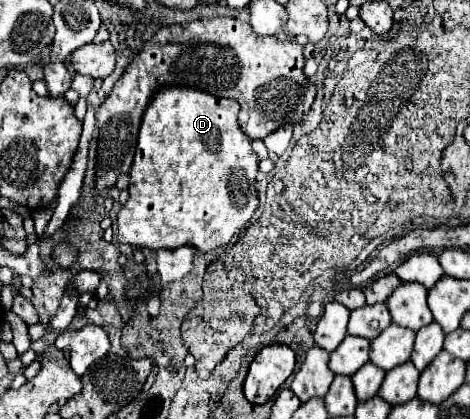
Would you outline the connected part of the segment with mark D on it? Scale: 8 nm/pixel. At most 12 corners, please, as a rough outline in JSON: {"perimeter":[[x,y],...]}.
{"perimeter":[[161,85],[119,243],[213,251],[259,205],[235,99]]}

